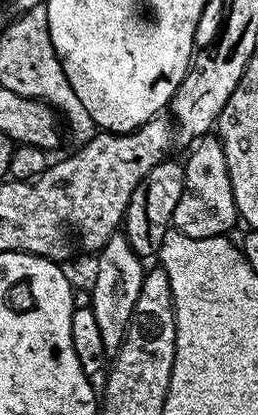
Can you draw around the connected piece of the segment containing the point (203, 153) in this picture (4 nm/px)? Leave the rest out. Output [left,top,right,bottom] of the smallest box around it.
[172,135,239,239]

